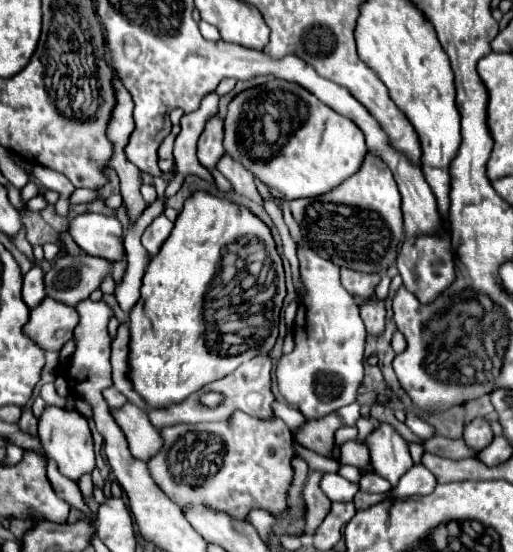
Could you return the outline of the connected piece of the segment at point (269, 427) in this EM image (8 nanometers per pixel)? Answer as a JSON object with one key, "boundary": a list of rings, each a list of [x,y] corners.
{"boundary":[[[234,411],[228,421],[220,423],[164,427],[162,437],[164,447],[148,461],[148,471],[156,485],[180,507],[204,503],[236,519],[246,519],[250,509],[264,509],[274,515],[284,511],[294,451],[292,433],[282,419],[256,419]]]}

